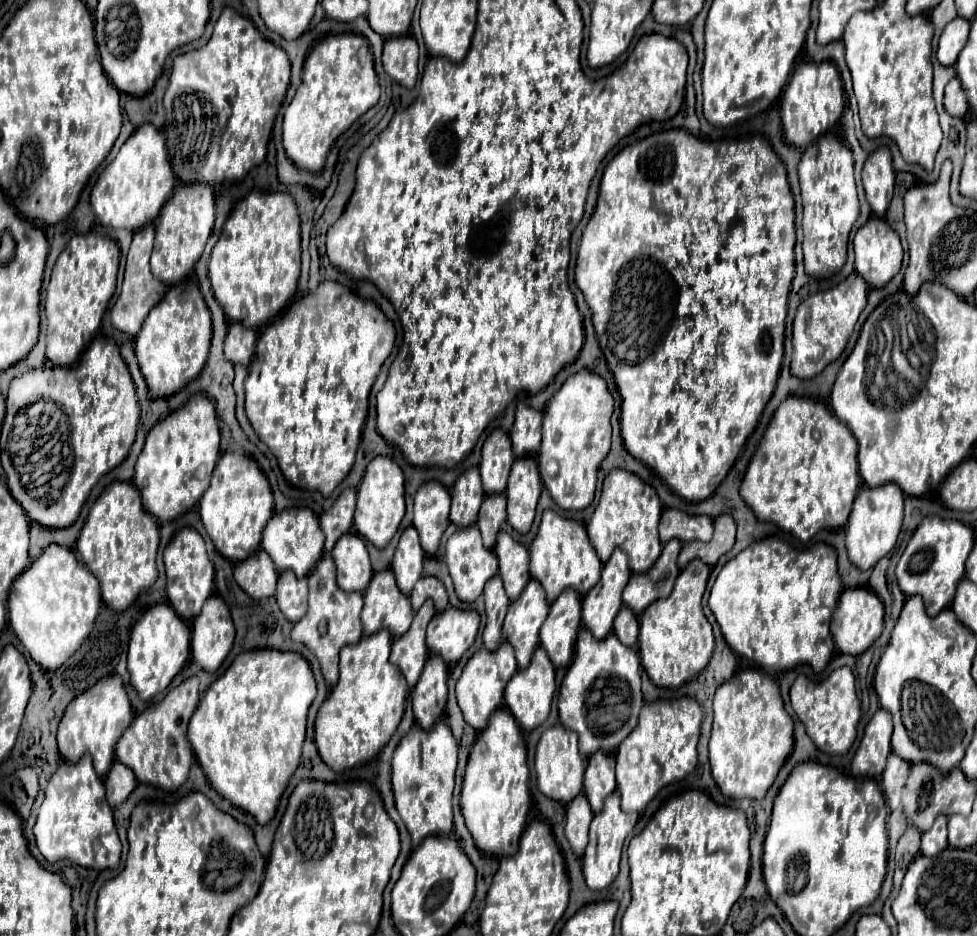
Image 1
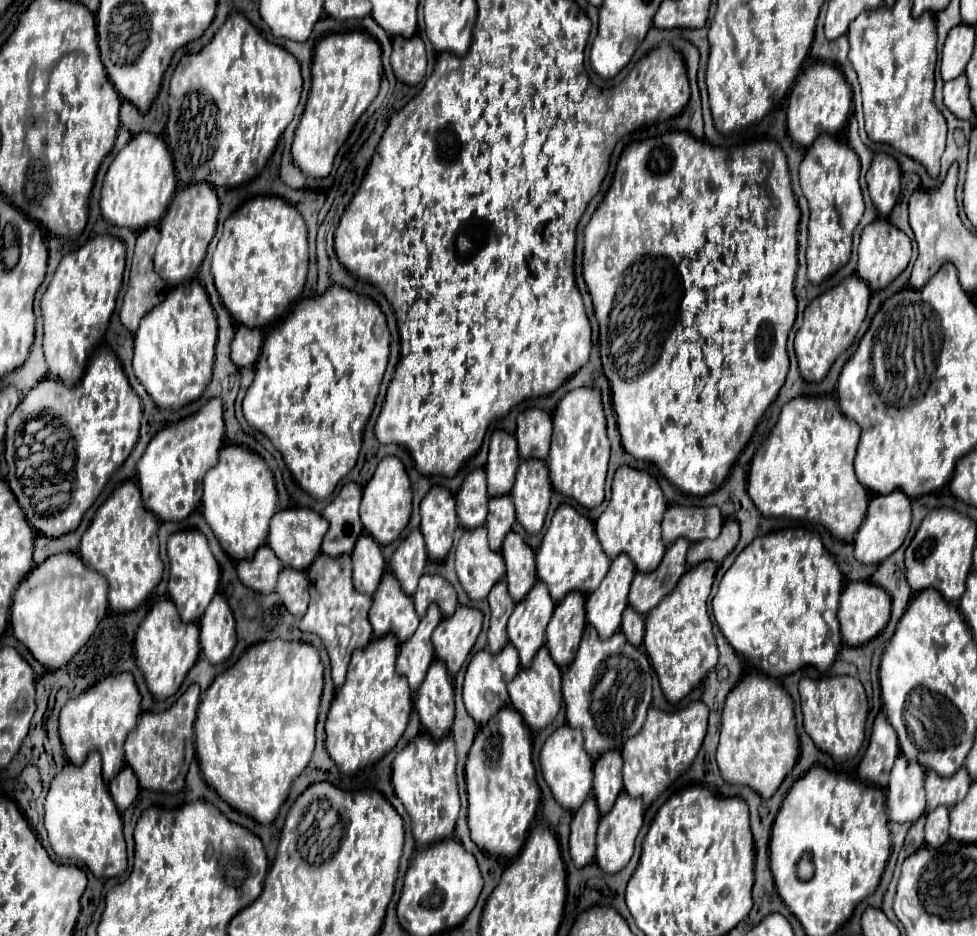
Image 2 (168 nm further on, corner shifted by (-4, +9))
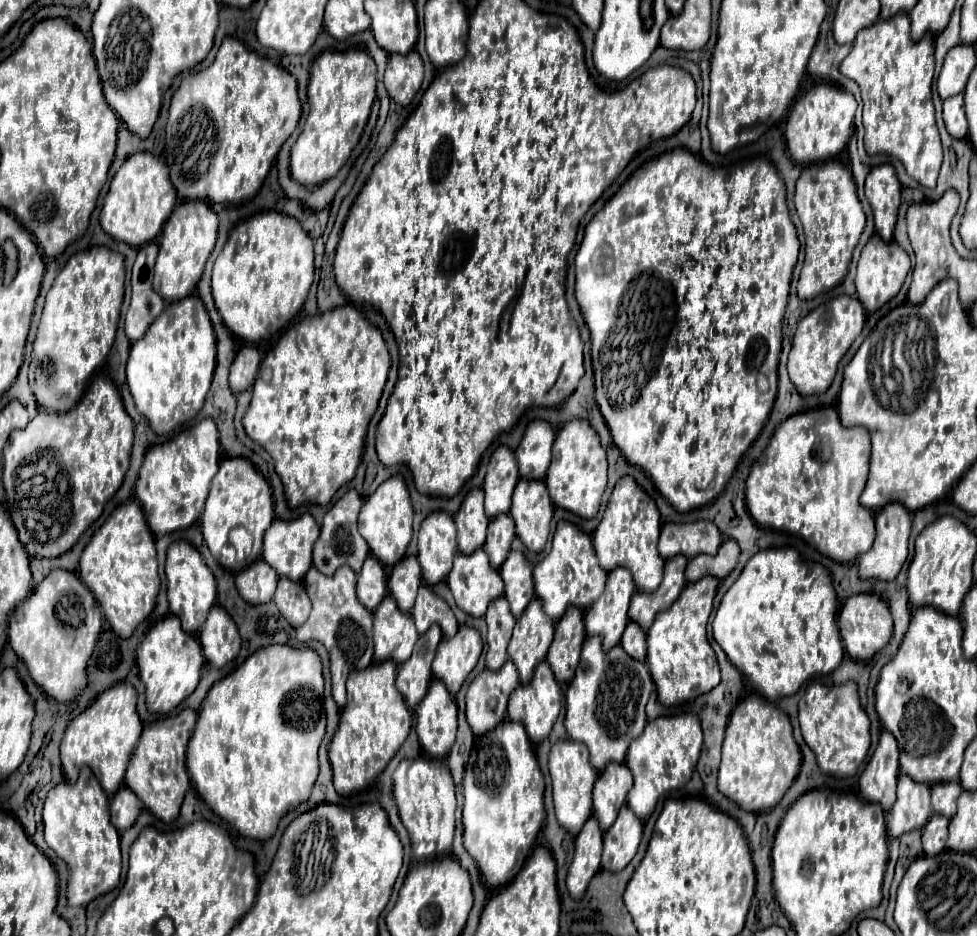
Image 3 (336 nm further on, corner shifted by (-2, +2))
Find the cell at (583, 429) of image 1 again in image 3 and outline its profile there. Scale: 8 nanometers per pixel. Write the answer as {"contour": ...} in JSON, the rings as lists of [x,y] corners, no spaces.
{"contour":[[[573,418],[559,432],[553,442],[553,460],[545,476],[545,484],[553,498],[553,504],[575,512],[581,518],[595,518],[607,484],[607,456],[601,446],[599,434],[587,420]]]}

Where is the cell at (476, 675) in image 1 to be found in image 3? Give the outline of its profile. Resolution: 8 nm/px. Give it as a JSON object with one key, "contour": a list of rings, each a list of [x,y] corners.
{"contour":[[[511,660],[497,672],[483,670],[467,690],[467,722],[481,736],[507,716],[507,698],[519,686],[519,674]]]}

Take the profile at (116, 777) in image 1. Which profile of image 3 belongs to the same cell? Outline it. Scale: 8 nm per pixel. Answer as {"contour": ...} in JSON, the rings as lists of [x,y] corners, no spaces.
{"contour":[[[119,788],[111,798],[111,822],[117,830],[129,828],[141,812],[141,800],[127,788]]]}

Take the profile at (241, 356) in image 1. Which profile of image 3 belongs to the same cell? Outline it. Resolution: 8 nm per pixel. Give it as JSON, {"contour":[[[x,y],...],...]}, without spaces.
{"contour":[[[245,344],[237,350],[229,370],[229,384],[235,394],[241,390],[247,390],[253,384],[259,370],[259,362],[261,362],[261,354],[255,346]]]}

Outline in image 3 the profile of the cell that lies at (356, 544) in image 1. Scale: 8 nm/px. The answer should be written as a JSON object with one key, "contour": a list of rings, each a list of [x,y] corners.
{"contour":[[[369,556],[357,574],[357,598],[363,606],[367,606],[367,610],[373,612],[385,596],[385,590],[385,570],[377,558]]]}

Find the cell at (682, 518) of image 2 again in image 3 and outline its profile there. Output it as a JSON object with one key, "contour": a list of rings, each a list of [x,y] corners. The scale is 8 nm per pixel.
{"contour":[[[697,520],[687,524],[665,522],[661,528],[659,550],[663,558],[671,558],[675,554],[685,554],[687,558],[695,558],[697,554],[717,554],[723,538],[717,526],[711,520]]]}

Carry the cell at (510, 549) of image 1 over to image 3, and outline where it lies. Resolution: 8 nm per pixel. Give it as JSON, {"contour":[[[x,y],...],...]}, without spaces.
{"contour":[[[511,550],[499,572],[505,582],[505,598],[509,600],[511,614],[519,618],[525,606],[535,598],[531,566],[519,550]]]}

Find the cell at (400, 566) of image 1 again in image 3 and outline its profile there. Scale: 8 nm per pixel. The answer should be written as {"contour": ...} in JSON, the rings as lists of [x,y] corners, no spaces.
{"contour":[[[405,556],[399,560],[389,576],[389,594],[395,598],[397,606],[409,614],[417,596],[417,588],[421,582],[421,564],[415,556]]]}

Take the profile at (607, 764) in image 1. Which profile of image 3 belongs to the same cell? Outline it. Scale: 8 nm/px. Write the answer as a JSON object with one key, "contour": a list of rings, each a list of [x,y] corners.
{"contour":[[[609,762],[599,774],[593,788],[593,814],[599,820],[601,830],[607,830],[617,816],[617,810],[625,804],[625,796],[633,786],[633,776],[625,764]]]}

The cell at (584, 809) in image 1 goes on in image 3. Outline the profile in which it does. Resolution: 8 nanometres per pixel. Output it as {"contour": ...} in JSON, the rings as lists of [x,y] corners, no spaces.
{"contour":[[[589,816],[581,832],[575,836],[575,856],[569,866],[567,888],[573,898],[581,898],[589,878],[599,870],[601,862],[601,846],[603,846],[603,832],[597,824],[595,816]]]}

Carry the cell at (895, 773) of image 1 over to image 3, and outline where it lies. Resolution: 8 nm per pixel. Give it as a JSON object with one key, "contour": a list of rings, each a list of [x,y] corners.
{"contour":[[[901,774],[897,782],[897,800],[887,814],[889,838],[899,838],[905,832],[923,828],[931,814],[929,786],[923,782],[913,782],[909,776]]]}

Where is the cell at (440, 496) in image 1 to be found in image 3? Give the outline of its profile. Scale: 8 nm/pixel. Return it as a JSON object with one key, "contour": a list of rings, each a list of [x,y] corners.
{"contour":[[[443,510],[431,512],[419,528],[417,558],[423,568],[423,578],[437,584],[447,578],[453,556],[457,554],[457,530],[453,516]]]}

